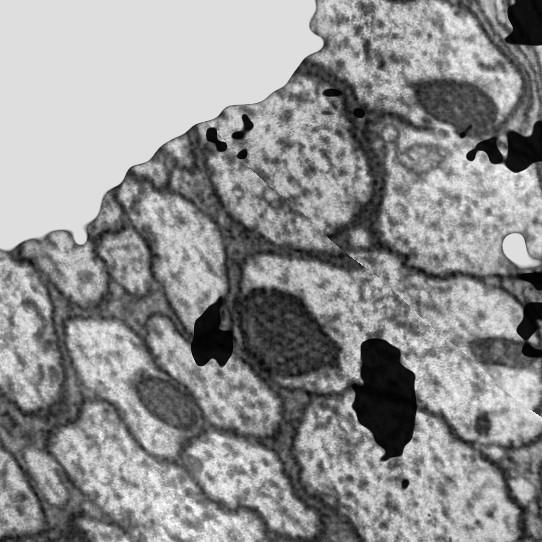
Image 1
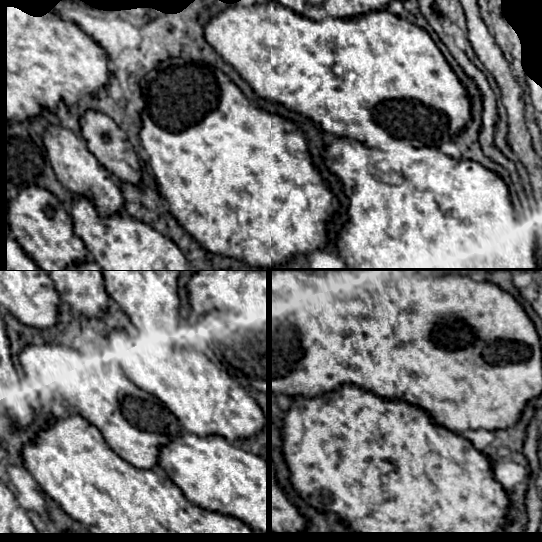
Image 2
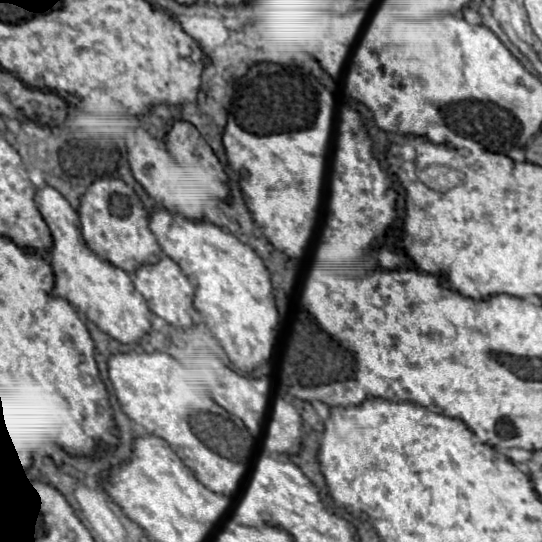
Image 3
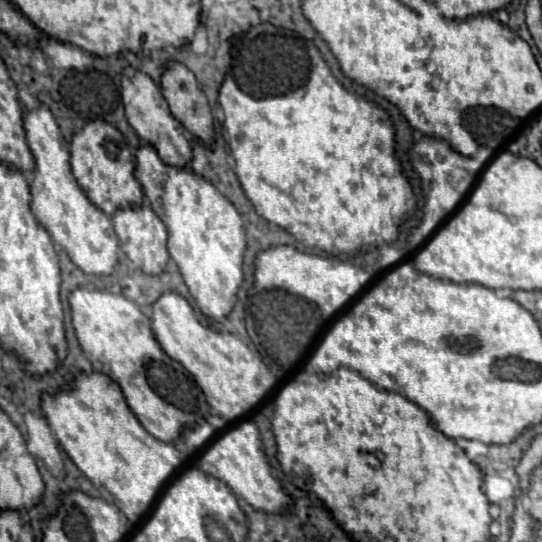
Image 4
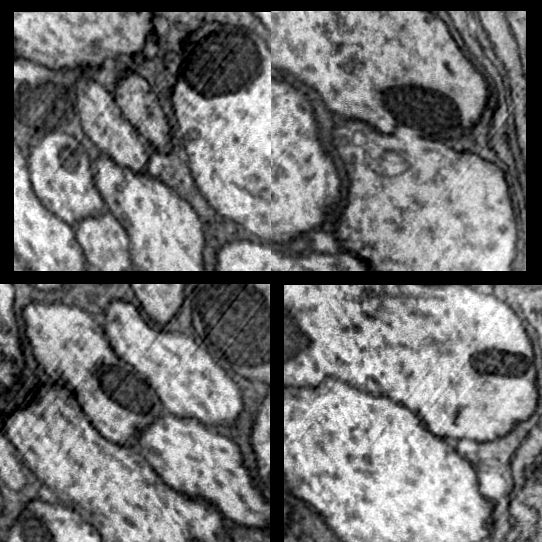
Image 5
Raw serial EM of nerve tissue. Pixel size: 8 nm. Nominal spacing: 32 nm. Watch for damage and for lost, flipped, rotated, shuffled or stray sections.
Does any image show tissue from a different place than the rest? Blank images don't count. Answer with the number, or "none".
none

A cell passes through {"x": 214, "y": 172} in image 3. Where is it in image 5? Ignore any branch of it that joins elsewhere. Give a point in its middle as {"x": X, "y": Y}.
{"x": 135, "y": 97}

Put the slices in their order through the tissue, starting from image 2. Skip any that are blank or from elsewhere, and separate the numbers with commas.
2, 4, 5, 1, 3

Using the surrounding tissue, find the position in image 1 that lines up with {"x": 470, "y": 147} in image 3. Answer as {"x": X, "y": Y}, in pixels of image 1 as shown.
{"x": 449, "y": 129}

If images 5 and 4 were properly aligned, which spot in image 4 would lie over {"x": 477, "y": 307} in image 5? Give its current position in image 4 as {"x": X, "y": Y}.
{"x": 500, "y": 312}

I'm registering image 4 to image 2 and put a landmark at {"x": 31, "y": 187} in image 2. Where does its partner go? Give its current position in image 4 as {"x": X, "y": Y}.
{"x": 98, "y": 121}

